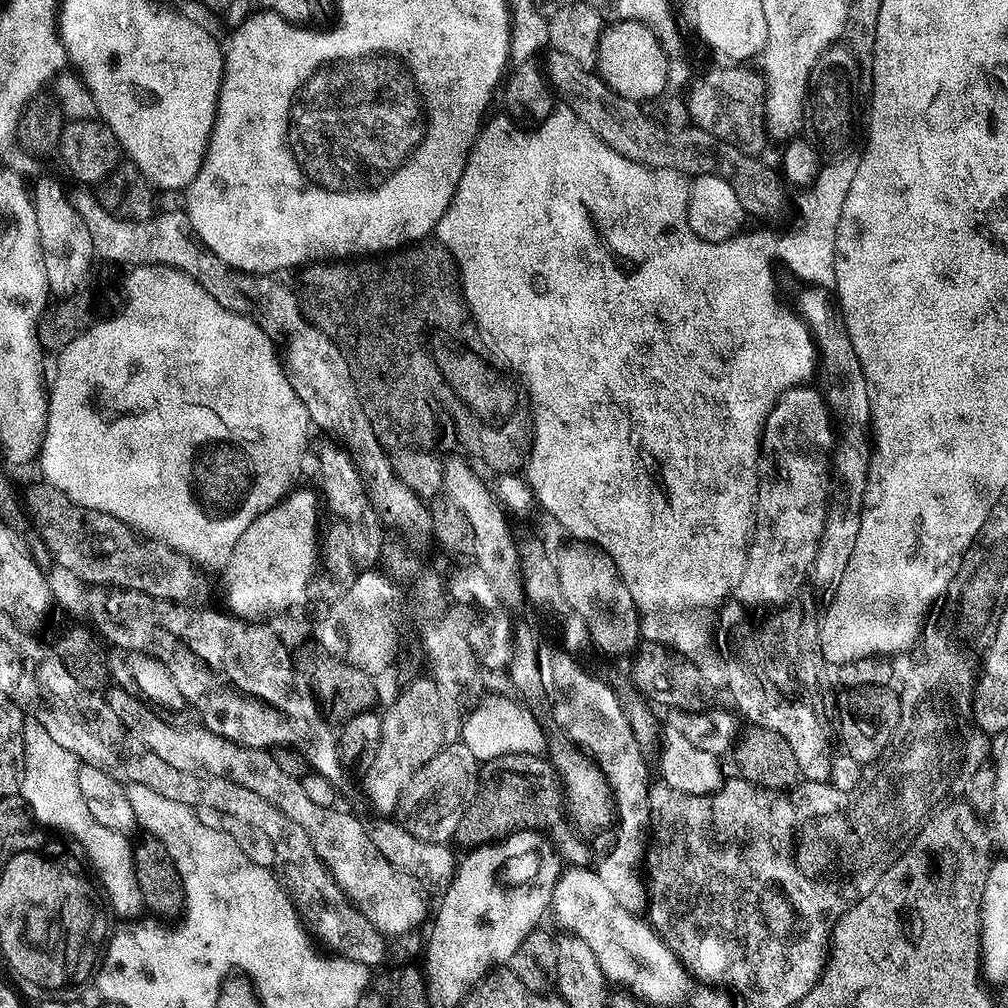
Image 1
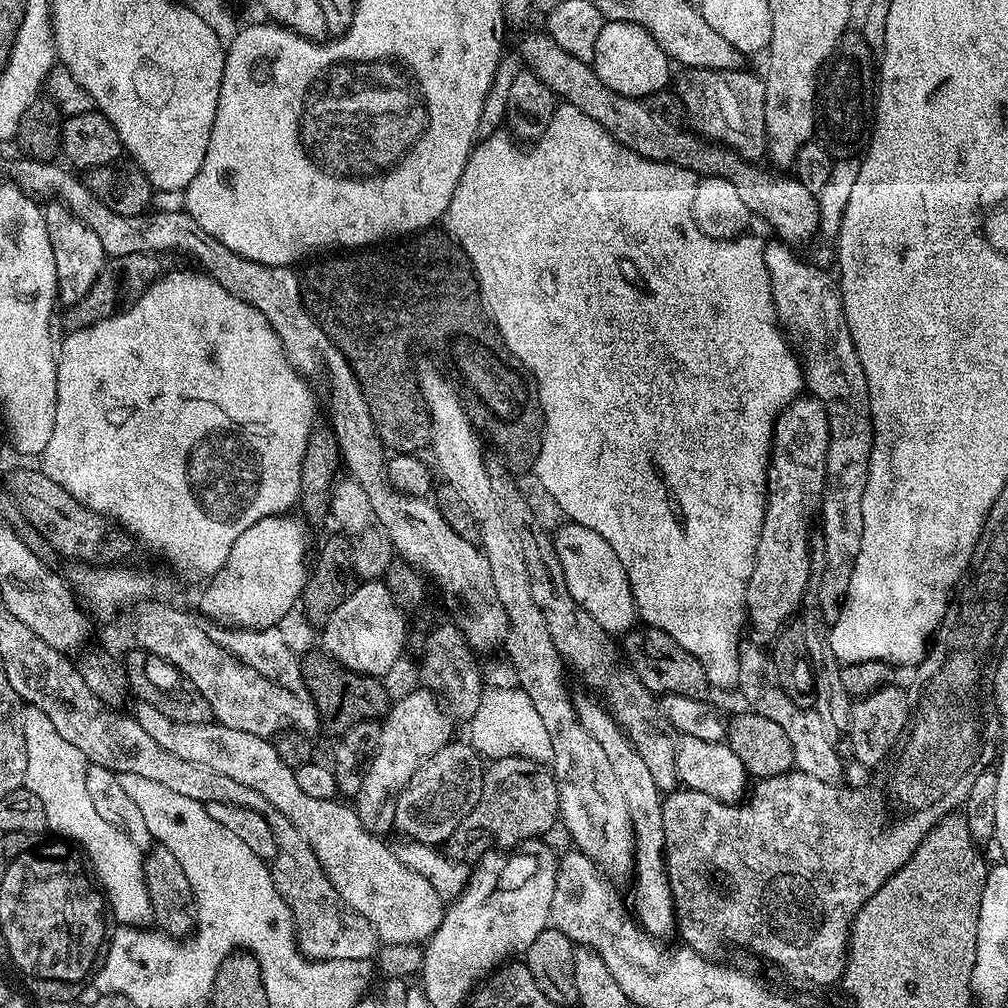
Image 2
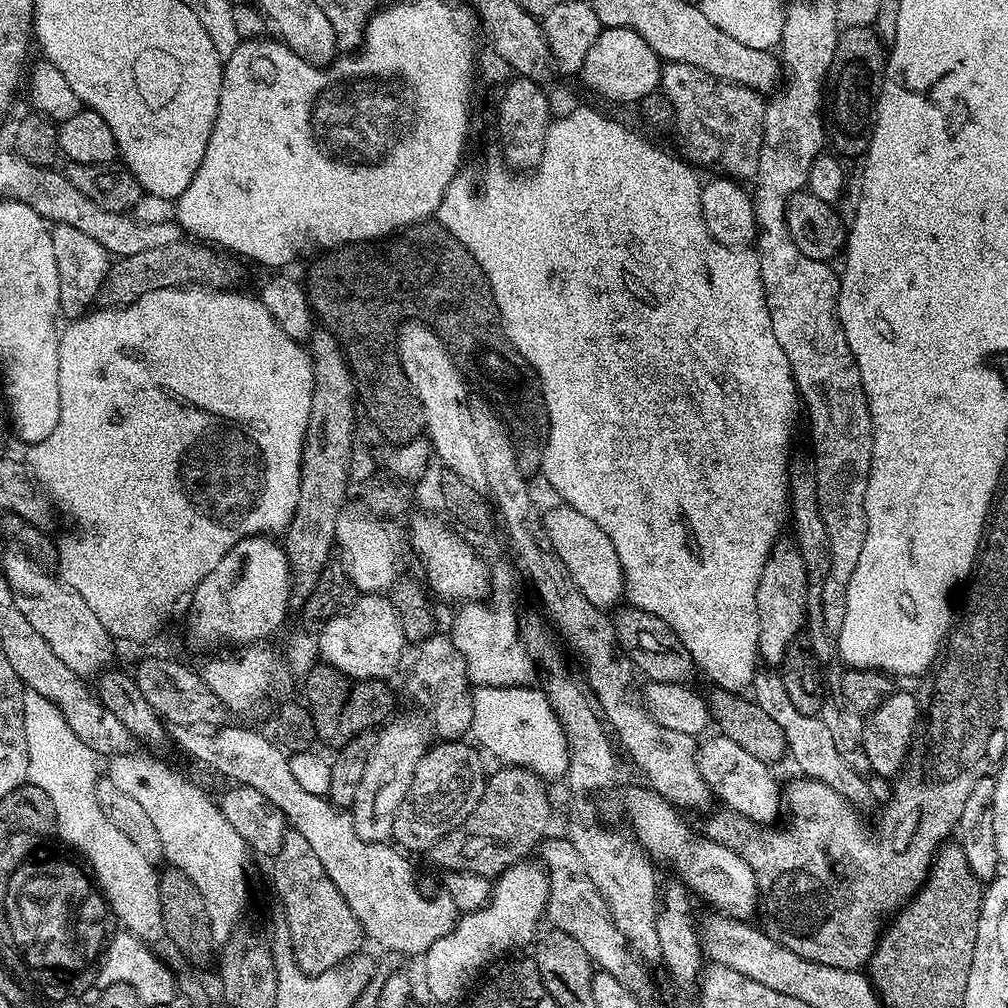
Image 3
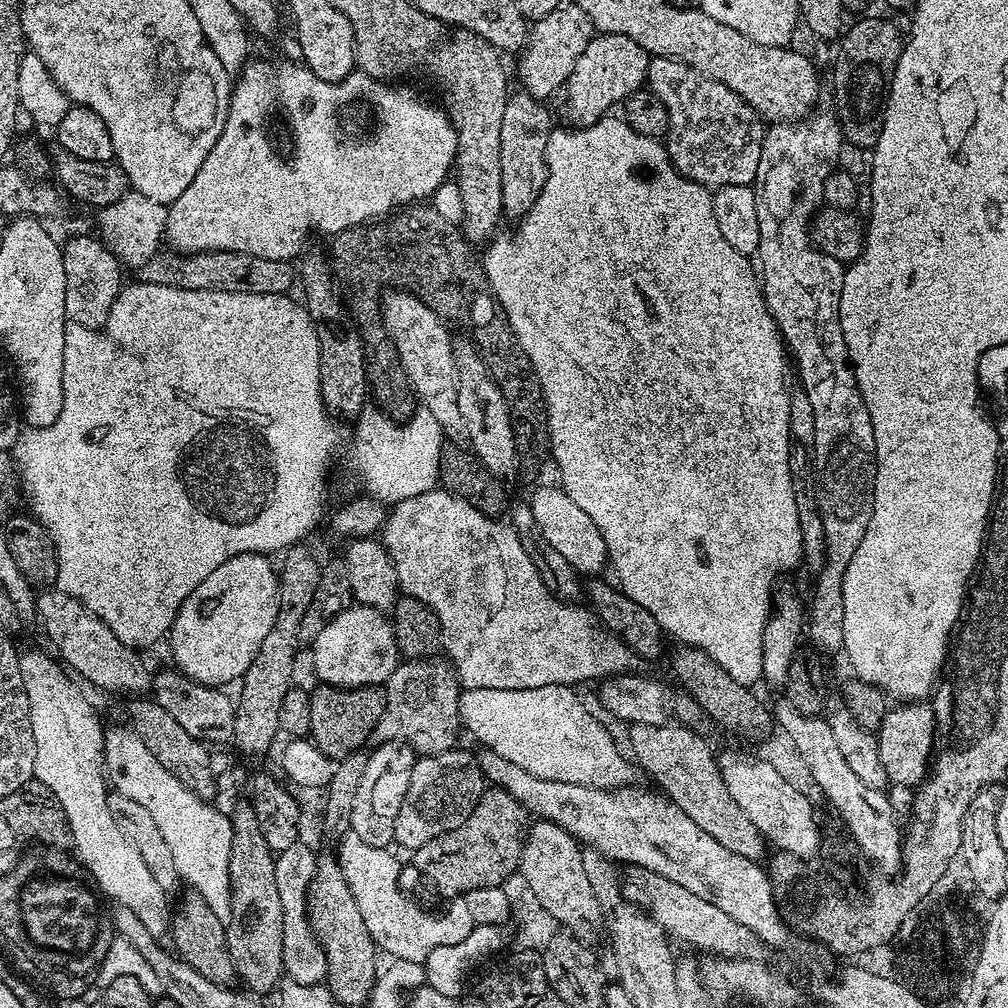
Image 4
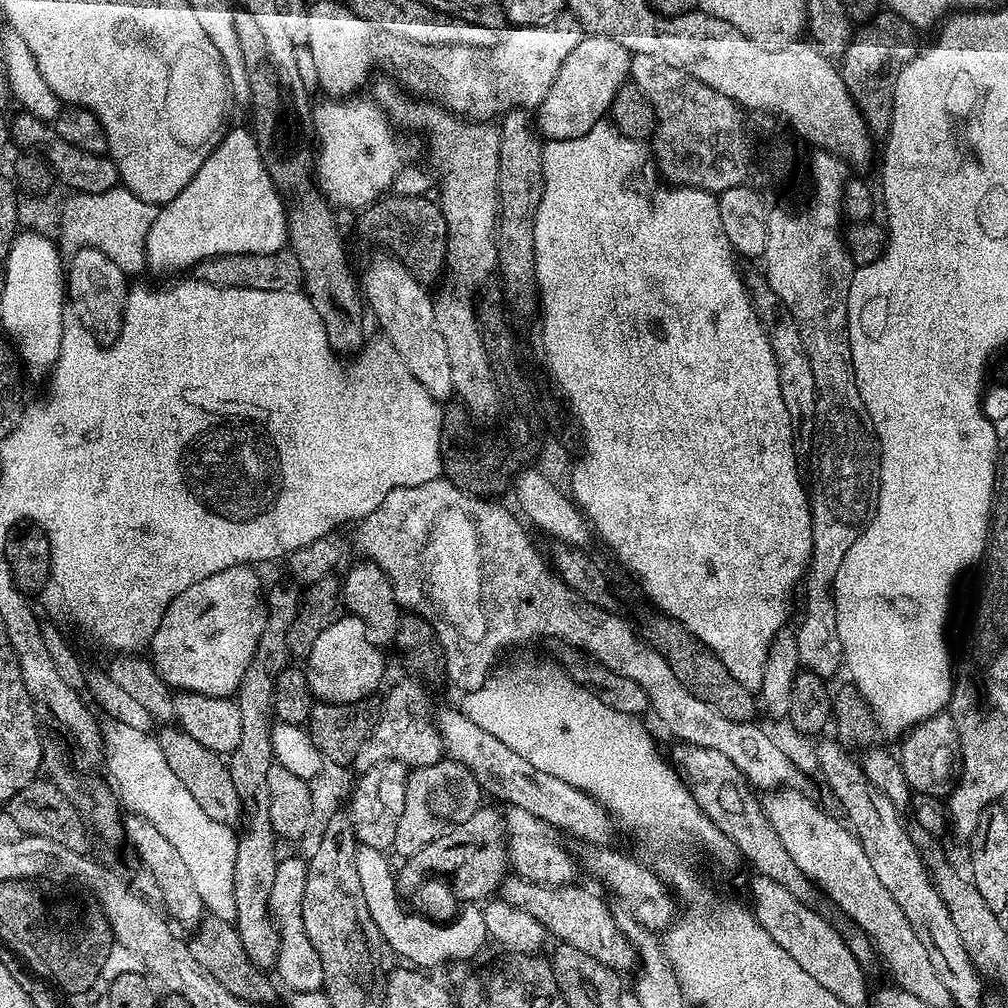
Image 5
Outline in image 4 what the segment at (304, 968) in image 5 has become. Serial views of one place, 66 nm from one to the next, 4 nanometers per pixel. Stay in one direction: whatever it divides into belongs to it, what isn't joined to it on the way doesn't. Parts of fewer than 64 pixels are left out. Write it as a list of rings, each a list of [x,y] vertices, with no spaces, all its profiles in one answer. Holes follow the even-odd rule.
[[[297,842],[290,854],[276,856],[274,882],[278,882],[278,898],[282,901],[282,962],[284,976],[293,984],[324,984],[328,974],[326,954],[308,921],[308,887],[316,873],[317,853]]]

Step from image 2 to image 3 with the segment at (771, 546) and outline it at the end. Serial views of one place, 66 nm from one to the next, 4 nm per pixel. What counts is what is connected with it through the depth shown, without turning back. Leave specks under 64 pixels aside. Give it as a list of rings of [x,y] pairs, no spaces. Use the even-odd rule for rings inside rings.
[[[777,543],[773,548],[766,566],[762,570],[762,578],[758,578],[756,591],[756,609],[758,610],[758,650],[759,659],[765,665],[779,666],[784,661],[786,650],[797,639],[796,636],[804,628],[804,615],[810,611],[808,602],[808,575],[806,566],[802,566],[802,554],[795,543]]]

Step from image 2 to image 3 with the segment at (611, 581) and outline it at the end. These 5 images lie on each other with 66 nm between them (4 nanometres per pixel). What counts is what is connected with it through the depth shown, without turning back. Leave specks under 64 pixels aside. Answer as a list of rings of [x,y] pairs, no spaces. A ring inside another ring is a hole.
[[[567,506],[559,507],[543,513],[546,538],[550,538],[554,554],[558,554],[558,558],[562,558],[562,566],[570,570],[570,578],[574,578],[574,586],[582,590],[586,602],[595,608],[615,609],[625,599],[626,589],[624,567],[618,562],[618,550],[614,550],[614,542],[610,542],[606,530],[602,530],[598,522],[590,522],[586,514],[578,514],[578,510]]]

